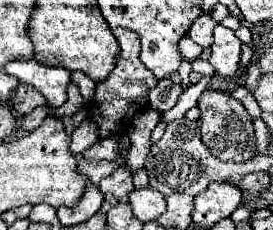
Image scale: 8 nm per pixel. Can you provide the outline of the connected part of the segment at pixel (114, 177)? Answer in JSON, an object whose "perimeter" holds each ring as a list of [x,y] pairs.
{"perimeter":[[[127,165],[117,167],[109,177],[101,179],[99,189],[101,193],[111,193],[115,199],[119,199],[119,203],[129,203],[129,193],[135,189],[131,169]]]}

